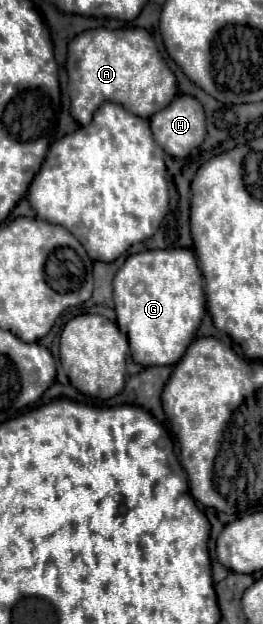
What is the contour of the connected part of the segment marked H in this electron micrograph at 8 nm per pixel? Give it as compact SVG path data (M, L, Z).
M179 94L165 110L153 114L151 132L169 156L183 158L205 138L203 106L197 98Z

